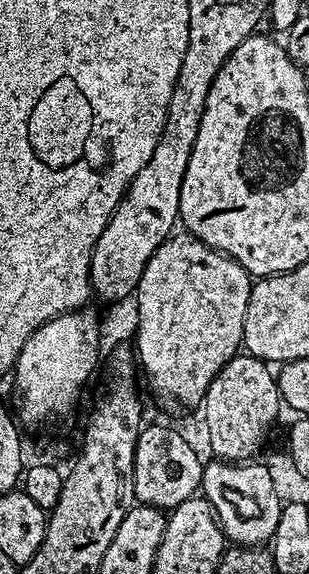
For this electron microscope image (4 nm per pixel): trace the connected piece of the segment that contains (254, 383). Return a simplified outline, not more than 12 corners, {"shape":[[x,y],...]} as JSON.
{"shape":[[235,355],[201,404],[216,460],[251,461],[279,415],[277,375]]}

